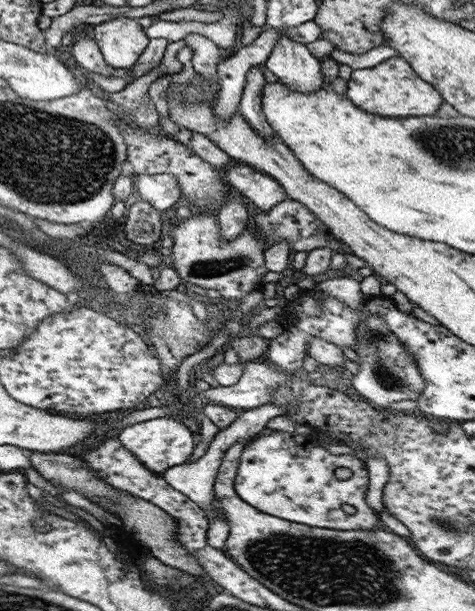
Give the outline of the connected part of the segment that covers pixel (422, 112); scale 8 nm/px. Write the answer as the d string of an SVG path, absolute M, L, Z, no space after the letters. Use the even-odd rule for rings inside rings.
M398 54L387 58L386 60L372 66L372 68L363 68L352 70L348 81L346 81L345 95L354 104L360 106L360 110L368 112L368 114L376 114L376 116L384 117L429 117L436 114L436 110L442 104L440 94L422 79L416 76L416 73L410 68L410 65Z

